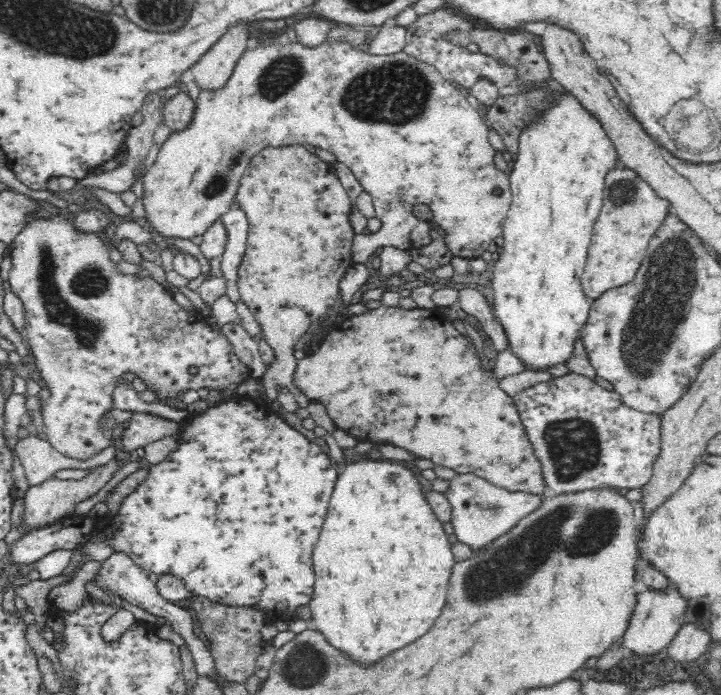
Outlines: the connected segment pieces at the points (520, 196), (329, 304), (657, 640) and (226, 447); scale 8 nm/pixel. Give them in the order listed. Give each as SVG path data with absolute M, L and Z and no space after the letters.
M566 89L544 92L540 108L534 108L520 128L517 154L508 174L512 212L508 211L504 222L504 243L490 286L494 291L494 314L506 329L512 352L530 370L542 370L561 363L570 354L578 329L587 319L590 298L580 286L580 276L584 274L594 224L604 208L607 174L621 163L603 121Z
M305 147L280 148L279 151L267 149L257 158L258 160L254 160L254 164L242 175L239 182L240 186L236 192L236 196L233 198L233 203L244 213L248 223L245 254L237 271L235 285L239 292L239 299L246 304L256 317L256 320L260 323L260 337L271 348L272 358L269 360L269 363L265 365L265 373L262 376L262 382L264 383L264 387L266 387L266 391L268 391L268 397L270 397L270 400L274 400L278 395L289 392L294 395L294 399L296 403L298 403L299 408L307 408L309 398L304 394L304 391L296 385L295 381L296 370L299 367L299 360L296 358L296 346L302 342L304 334L308 332L308 328L310 328L316 320L320 320L322 316L326 316L326 314L334 311L333 306L338 302L340 280L348 268L354 266L354 261L351 256L356 235L354 234L354 229L352 229L352 224L350 224L350 214L352 214L352 210L354 210L355 206L351 205L350 194L347 194L346 190L344 190L343 186L340 184L340 180L333 166L322 162L316 155L308 152Z
M666 584L662 588L648 587L638 592L634 598L634 608L628 617L628 624L623 634L623 645L628 652L638 654L658 653L674 641L680 628L685 624L689 602L680 589L674 584Z
M238 397L230 398L230 402L222 403L216 407L209 407L200 414L191 414L185 422L178 424L176 434L177 445L166 453L166 456L158 463L146 470L145 477L130 491L124 500L119 502L115 513L109 513L101 517L88 517L88 515L73 515L44 526L42 529L33 530L12 544L12 552L8 561L16 563L34 563L52 552L58 550L70 550L81 552L81 548L88 544L99 543L111 548L116 554L127 556L136 566L147 571L151 577L172 576L181 580L193 597L208 598L210 603L229 607L230 609L264 610L278 614L281 618L284 614L292 614L300 606L310 603L313 596L315 576L312 570L312 548L318 540L322 518L326 516L326 506L330 500L330 492L334 488L338 470L334 467L330 454L326 454L314 441L294 429L295 422L286 416L278 418L278 414L270 411L269 406L258 406L248 400L240 400Z

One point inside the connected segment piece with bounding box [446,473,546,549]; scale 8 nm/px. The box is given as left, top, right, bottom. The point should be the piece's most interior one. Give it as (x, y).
(482, 511)

